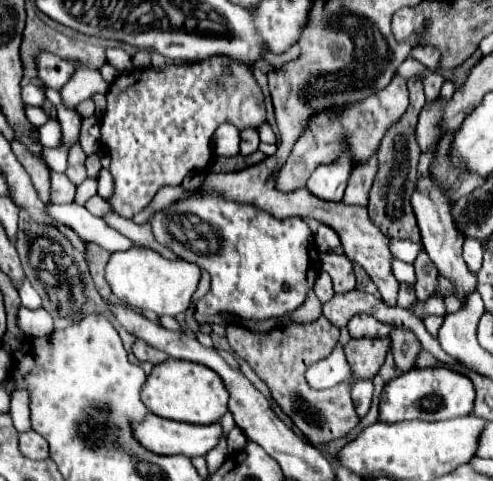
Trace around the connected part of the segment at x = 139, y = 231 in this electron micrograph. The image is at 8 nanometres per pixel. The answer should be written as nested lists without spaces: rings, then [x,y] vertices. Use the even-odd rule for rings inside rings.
[[[116,213],[107,214],[104,220],[110,227],[128,237],[135,244],[151,248],[167,259],[176,259],[176,255],[171,250],[155,240],[149,223],[137,225],[131,219],[125,219]]]

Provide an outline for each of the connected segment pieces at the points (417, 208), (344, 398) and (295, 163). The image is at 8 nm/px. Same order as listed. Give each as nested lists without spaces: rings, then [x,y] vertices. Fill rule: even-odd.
[[[433,151],[425,153],[423,159],[419,159],[419,173],[417,173],[417,189],[413,193],[413,211],[421,229],[421,245],[425,247],[429,259],[433,261],[433,265],[439,269],[439,273],[443,277],[447,277],[453,287],[455,287],[455,297],[461,301],[461,305],[465,307],[469,295],[477,289],[477,273],[469,271],[469,267],[463,263],[461,257],[461,245],[463,245],[463,235],[457,231],[457,227],[453,225],[453,217],[451,217],[451,209],[449,203],[445,199],[445,195],[439,191],[439,185],[429,179],[429,163],[433,159]]]
[[[323,315],[311,323],[289,323],[269,333],[255,333],[237,323],[227,327],[227,339],[231,343],[231,349],[241,359],[245,359],[253,367],[253,371],[265,381],[271,397],[313,445],[345,437],[359,423],[349,385],[343,383],[329,391],[309,391],[305,379],[307,367],[327,357],[339,342],[339,337],[340,329]]]
[[[395,75],[387,87],[375,91],[373,95],[369,95],[367,99],[361,99],[359,103],[347,105],[345,111],[341,111],[339,115],[333,111],[331,115],[329,111],[315,115],[309,131],[301,135],[285,167],[281,167],[281,175],[277,175],[277,187],[281,187],[281,191],[297,191],[297,187],[305,187],[309,175],[315,171],[317,165],[331,163],[335,157],[339,157],[341,147],[343,147],[343,141],[341,141],[343,137],[349,137],[349,149],[355,161],[369,159],[379,149],[383,133],[389,129],[391,123],[395,123],[405,113],[407,105],[409,105],[407,81]]]

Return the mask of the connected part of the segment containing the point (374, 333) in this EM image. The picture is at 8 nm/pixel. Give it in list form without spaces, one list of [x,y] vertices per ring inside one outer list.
[[[355,315],[349,321],[347,327],[349,327],[349,333],[351,333],[353,339],[359,339],[359,337],[377,337],[377,339],[383,339],[383,337],[387,337],[393,331],[391,325],[383,325],[383,323],[379,323],[371,315]]]

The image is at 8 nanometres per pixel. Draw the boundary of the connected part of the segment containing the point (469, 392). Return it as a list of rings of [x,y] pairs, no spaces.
[[[415,367],[385,383],[381,391],[379,419],[385,423],[399,423],[409,419],[441,421],[441,419],[463,417],[473,411],[473,399],[475,399],[475,389],[469,377],[449,367],[427,367],[427,369]]]

